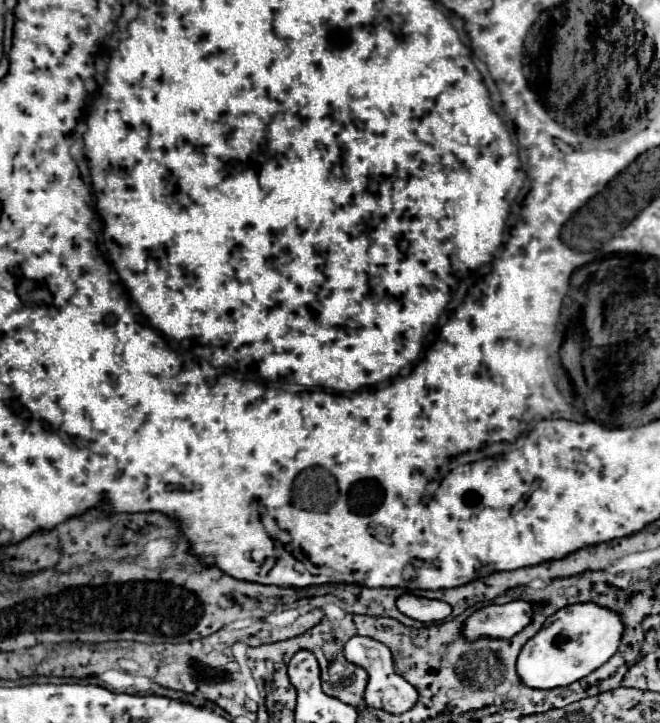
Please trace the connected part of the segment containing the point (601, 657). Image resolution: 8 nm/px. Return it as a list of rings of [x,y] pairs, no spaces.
[[[576,603],[560,609],[546,619],[544,627],[532,637],[518,655],[518,675],[524,685],[534,689],[554,689],[570,685],[604,665],[620,647],[624,621],[618,611],[596,603]]]

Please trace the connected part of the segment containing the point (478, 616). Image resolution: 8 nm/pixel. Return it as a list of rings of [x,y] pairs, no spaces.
[[[524,599],[506,605],[482,607],[466,619],[464,635],[468,637],[468,641],[474,641],[476,637],[510,639],[530,623],[532,609],[534,603]]]

